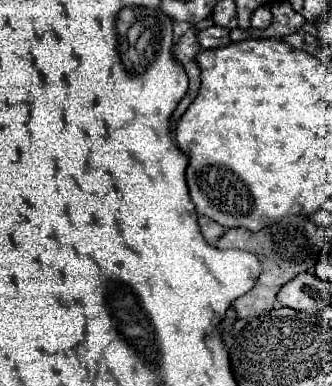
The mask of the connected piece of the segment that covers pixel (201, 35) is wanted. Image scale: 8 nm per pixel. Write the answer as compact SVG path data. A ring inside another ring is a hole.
M212 26L212 28L200 30L200 32L198 32L198 42L200 42L200 46L202 46L204 50L228 46L228 44L230 44L228 30L226 30L226 28L220 28L220 26Z

